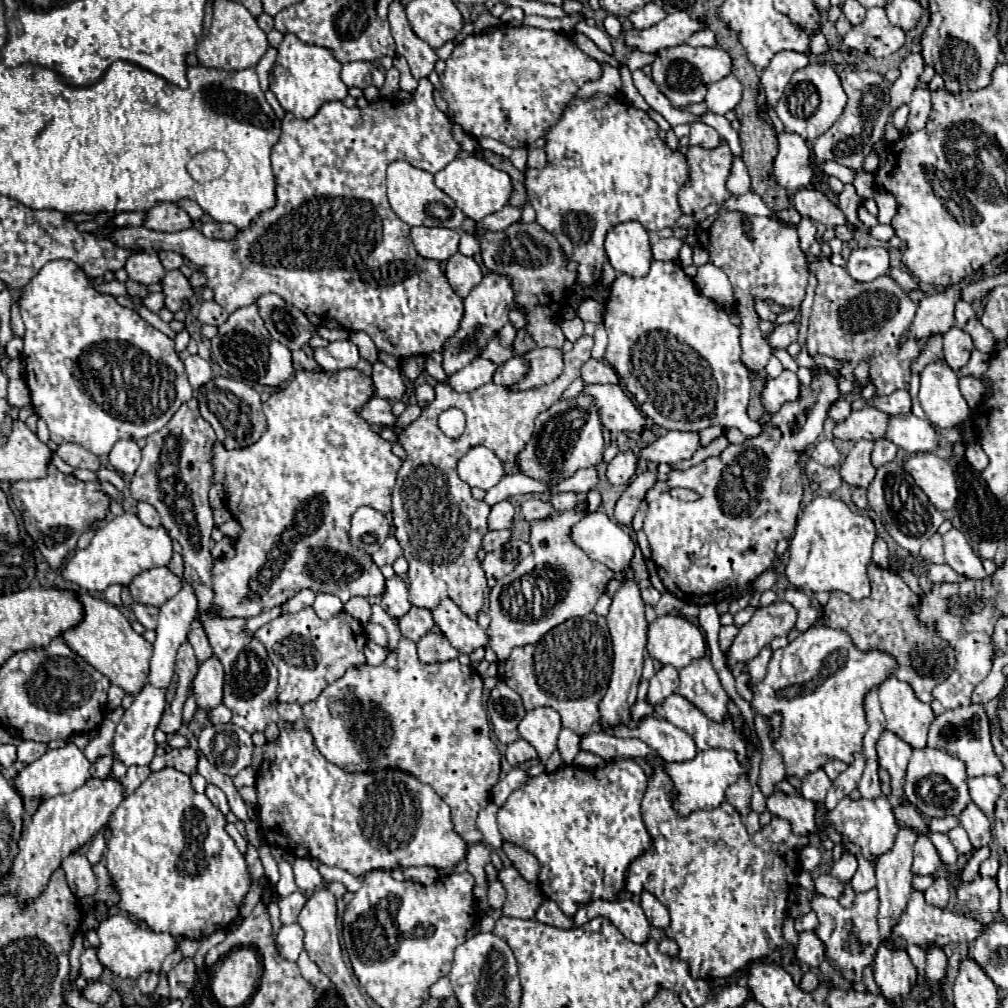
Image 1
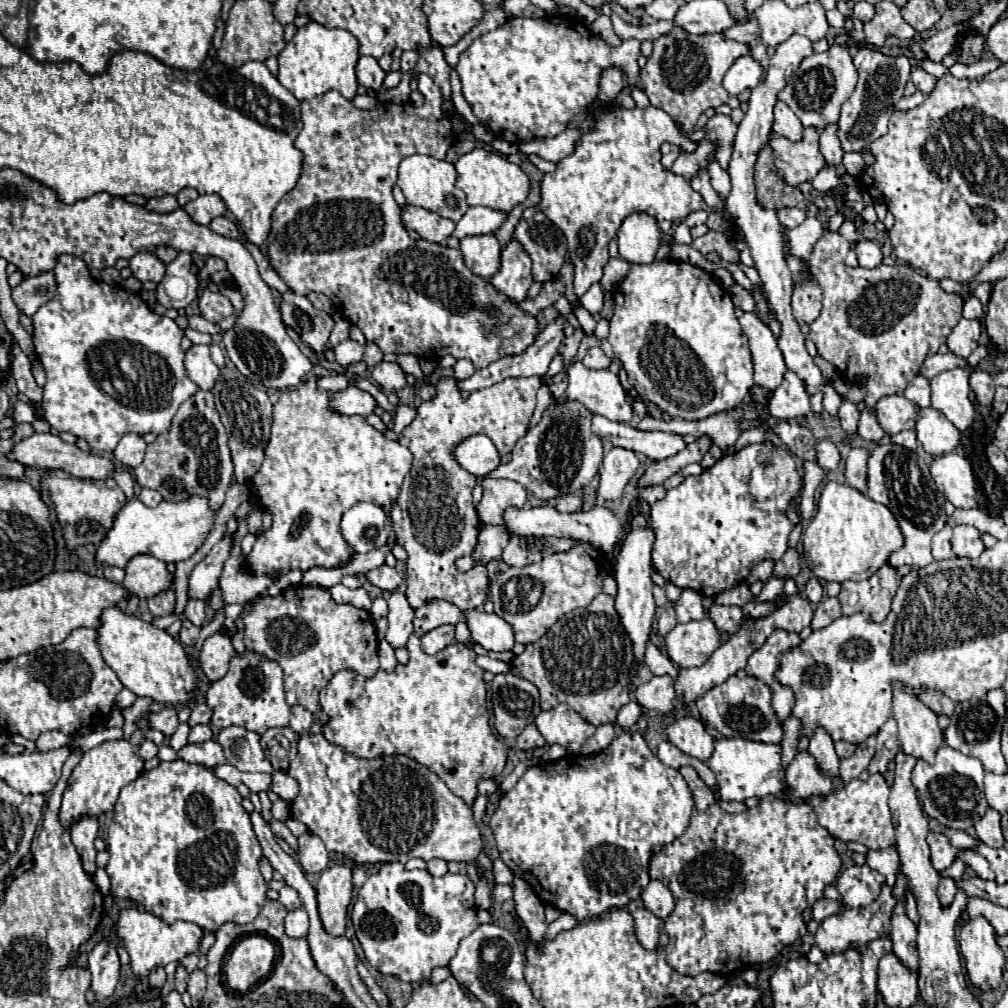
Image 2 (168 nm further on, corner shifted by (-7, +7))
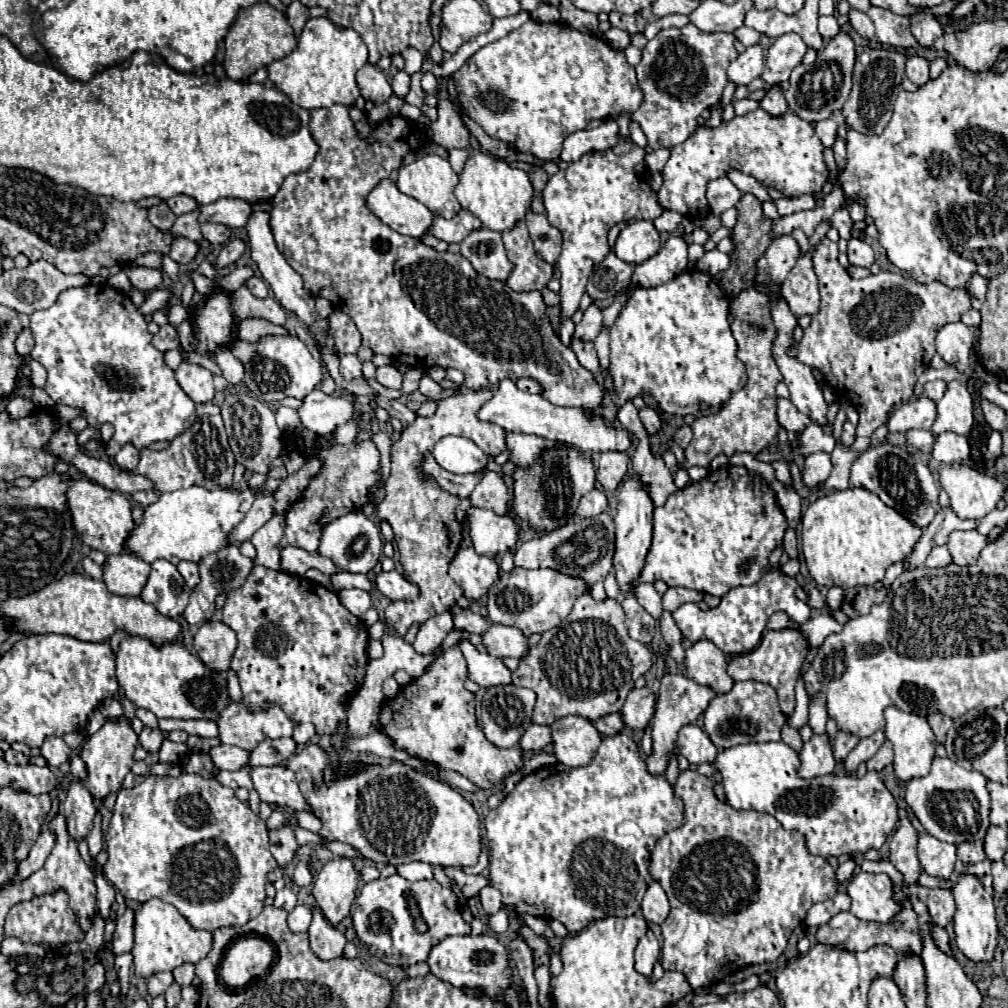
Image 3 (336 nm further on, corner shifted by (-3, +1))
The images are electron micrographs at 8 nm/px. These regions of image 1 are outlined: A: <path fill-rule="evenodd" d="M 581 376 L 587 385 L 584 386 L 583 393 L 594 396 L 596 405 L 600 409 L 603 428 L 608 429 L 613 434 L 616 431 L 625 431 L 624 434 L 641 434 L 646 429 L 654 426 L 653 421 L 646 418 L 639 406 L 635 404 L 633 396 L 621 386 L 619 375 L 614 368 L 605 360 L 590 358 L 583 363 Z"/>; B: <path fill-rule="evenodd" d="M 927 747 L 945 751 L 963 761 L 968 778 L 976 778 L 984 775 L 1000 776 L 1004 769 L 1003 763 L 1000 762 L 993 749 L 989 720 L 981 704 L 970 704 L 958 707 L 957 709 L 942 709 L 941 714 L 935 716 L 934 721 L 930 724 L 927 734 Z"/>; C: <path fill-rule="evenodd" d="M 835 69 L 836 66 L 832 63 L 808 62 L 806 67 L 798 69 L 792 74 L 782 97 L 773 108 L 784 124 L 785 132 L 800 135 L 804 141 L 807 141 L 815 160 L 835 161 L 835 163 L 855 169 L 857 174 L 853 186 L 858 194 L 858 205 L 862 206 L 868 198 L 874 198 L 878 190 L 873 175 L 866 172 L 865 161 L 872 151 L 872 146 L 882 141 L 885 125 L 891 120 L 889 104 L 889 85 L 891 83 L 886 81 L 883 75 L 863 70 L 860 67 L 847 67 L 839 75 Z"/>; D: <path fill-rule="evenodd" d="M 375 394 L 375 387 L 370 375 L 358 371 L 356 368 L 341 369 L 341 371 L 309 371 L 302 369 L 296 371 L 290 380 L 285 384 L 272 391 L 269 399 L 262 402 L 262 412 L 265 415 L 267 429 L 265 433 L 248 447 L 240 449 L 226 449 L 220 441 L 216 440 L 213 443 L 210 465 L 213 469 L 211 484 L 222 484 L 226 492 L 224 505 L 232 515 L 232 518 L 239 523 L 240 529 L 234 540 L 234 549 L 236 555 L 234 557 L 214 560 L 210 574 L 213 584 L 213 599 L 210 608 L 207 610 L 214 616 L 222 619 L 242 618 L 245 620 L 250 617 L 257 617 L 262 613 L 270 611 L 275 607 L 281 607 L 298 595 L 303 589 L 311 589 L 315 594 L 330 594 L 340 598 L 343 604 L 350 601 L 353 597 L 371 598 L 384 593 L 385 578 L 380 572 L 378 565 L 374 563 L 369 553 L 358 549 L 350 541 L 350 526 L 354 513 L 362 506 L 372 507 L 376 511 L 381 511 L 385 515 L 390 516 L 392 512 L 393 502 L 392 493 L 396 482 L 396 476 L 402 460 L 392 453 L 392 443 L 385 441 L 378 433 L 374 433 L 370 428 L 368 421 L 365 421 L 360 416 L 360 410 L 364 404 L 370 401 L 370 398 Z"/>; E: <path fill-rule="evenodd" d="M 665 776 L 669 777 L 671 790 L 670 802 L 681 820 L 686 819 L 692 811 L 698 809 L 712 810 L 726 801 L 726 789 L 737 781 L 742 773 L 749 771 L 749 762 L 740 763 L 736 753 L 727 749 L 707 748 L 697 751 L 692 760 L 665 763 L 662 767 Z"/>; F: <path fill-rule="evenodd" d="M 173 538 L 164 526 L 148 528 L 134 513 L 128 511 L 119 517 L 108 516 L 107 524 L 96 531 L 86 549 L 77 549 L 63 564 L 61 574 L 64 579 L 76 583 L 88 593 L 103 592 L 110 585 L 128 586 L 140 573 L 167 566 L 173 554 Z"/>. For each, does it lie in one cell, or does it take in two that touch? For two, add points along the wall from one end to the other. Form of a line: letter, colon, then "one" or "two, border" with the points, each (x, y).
A: two, border (619, 383), (603, 383), (587, 384)
B: one
C: two, border (839, 75), (840, 84), (846, 95), (843, 110), (837, 119), (811, 145)
D: one
E: one
F: one

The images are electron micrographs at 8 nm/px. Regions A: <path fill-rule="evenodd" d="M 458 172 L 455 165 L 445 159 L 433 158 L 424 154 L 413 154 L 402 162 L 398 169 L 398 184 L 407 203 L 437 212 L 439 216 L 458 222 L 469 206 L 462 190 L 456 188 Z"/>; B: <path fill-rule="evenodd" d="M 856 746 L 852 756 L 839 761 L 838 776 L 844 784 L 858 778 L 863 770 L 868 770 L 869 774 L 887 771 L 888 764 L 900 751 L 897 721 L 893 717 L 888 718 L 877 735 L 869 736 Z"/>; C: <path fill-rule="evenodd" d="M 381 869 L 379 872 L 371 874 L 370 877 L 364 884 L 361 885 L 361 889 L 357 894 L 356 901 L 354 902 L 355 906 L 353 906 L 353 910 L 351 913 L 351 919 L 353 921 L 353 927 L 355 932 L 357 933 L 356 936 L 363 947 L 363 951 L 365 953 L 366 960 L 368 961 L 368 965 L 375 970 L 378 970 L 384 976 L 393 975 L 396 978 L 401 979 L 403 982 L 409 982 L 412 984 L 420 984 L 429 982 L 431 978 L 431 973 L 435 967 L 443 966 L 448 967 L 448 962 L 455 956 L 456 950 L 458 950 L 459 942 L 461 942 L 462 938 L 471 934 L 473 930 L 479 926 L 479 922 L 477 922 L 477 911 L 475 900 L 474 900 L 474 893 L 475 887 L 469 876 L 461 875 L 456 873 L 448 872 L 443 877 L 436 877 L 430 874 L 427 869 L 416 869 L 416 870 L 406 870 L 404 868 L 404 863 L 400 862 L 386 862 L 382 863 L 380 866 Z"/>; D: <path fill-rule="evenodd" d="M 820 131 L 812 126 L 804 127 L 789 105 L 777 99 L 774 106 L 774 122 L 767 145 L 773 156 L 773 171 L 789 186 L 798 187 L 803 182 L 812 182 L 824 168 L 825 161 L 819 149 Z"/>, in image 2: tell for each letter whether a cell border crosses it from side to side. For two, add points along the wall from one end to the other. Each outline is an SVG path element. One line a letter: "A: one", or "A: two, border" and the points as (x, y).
A: one
B: two, border (876, 735), (875, 750), (866, 769)
C: one
D: two, border (803, 126), (801, 137), (795, 140), (774, 130), (772, 131)

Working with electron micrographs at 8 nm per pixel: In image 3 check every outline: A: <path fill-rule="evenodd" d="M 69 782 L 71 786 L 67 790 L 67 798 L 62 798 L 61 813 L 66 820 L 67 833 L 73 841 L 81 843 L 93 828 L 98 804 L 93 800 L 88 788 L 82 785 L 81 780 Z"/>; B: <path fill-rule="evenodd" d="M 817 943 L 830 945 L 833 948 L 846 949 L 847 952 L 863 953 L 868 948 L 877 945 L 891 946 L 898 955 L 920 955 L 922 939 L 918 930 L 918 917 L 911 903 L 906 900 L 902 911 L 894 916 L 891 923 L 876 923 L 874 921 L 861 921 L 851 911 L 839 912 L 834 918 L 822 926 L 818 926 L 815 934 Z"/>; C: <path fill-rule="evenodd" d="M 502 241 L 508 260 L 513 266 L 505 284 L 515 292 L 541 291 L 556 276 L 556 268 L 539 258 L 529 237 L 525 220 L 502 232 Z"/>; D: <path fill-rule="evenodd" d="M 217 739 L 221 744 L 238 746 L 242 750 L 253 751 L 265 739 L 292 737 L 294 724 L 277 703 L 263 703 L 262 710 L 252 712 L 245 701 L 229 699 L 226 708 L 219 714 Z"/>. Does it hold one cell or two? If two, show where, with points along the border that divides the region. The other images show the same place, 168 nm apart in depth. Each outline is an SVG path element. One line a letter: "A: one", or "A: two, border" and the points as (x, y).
A: one
B: one
C: one
D: one

